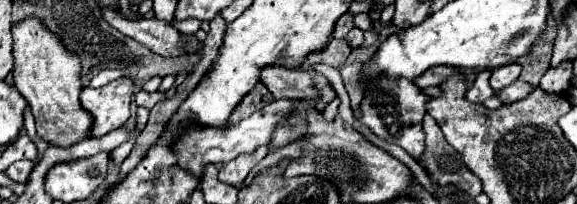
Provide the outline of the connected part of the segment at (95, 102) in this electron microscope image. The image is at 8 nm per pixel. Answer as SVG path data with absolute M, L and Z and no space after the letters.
M128 77L116 79L100 89L82 89L80 103L94 117L90 137L102 137L128 121L132 91L134 83Z

